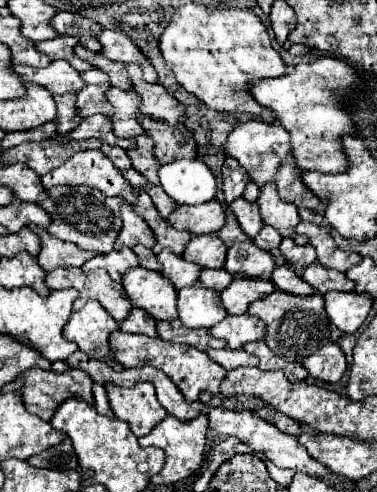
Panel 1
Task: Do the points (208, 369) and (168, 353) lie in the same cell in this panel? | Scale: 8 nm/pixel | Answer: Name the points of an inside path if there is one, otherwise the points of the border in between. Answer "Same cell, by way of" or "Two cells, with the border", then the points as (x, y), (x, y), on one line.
Same cell, by way of (178, 354)

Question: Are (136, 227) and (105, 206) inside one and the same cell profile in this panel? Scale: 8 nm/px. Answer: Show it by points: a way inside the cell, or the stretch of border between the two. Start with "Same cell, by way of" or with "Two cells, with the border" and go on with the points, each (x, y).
Two cells, with the border (115, 249), (116, 242), (119, 233), (121, 232), (123, 222), (123, 218), (121, 215), (121, 205), (124, 202)

